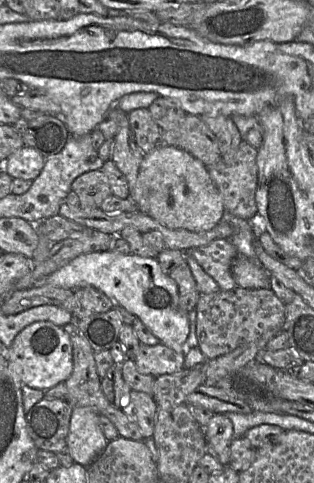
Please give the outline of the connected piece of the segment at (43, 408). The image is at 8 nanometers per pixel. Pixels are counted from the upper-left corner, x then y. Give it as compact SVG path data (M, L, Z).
M42 398L25 413L27 432L38 450L57 454L67 447L72 409L66 400Z

